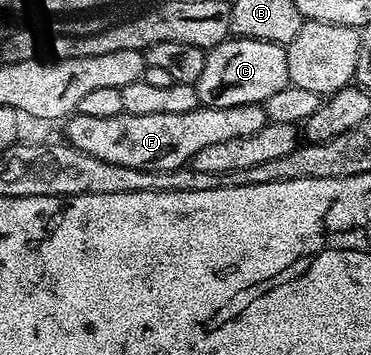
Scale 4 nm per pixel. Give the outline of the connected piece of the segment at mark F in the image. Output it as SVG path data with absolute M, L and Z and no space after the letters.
M247 104L246 106L226 106L225 108L205 108L203 106L188 110L186 114L134 114L119 112L112 118L90 118L79 114L67 121L67 143L74 145L86 154L94 154L94 158L102 158L102 162L114 162L114 166L130 166L133 170L174 170L183 168L198 154L198 150L206 150L206 146L214 146L218 142L230 142L230 138L246 138L250 134L258 134L269 123L263 104Z

